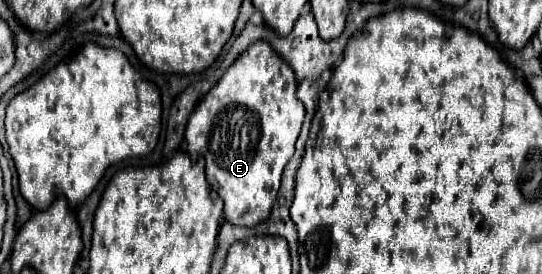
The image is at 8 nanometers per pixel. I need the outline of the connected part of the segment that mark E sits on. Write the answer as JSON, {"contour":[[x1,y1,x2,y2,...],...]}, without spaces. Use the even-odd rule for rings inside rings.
{"contour":[[258,40,238,56,238,60,224,72,224,76,200,100,188,118,186,152,194,158,204,156,206,178,224,200,224,218,230,224,256,226,270,216,272,204,278,196,282,170,294,156,294,144,306,114,304,104,296,98,296,88,298,82,290,66,272,50,268,42]]}

